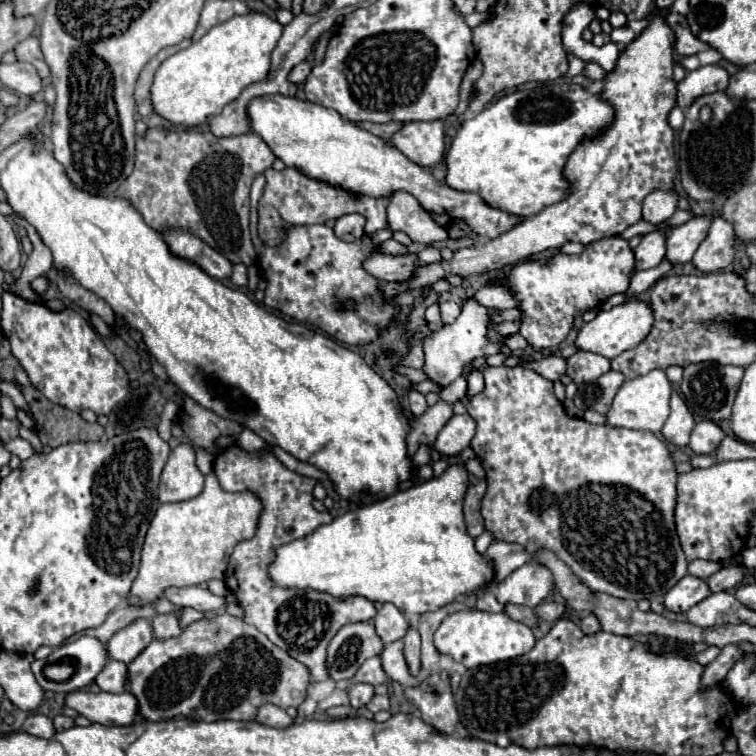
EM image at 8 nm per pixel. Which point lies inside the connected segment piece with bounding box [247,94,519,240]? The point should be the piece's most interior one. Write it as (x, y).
(316, 140)

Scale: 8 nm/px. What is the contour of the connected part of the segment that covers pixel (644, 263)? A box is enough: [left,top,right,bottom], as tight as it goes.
[635,232,667,270]

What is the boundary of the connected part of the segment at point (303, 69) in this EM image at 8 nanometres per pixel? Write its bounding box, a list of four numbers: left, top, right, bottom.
[287,62,313,84]

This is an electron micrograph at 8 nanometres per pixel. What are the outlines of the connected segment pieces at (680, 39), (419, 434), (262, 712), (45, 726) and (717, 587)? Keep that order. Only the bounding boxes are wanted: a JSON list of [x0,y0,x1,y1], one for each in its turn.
[[667,10,711,56],[407,400,453,456],[257,704,295,728],[23,714,55,738],[707,564,743,592]]

